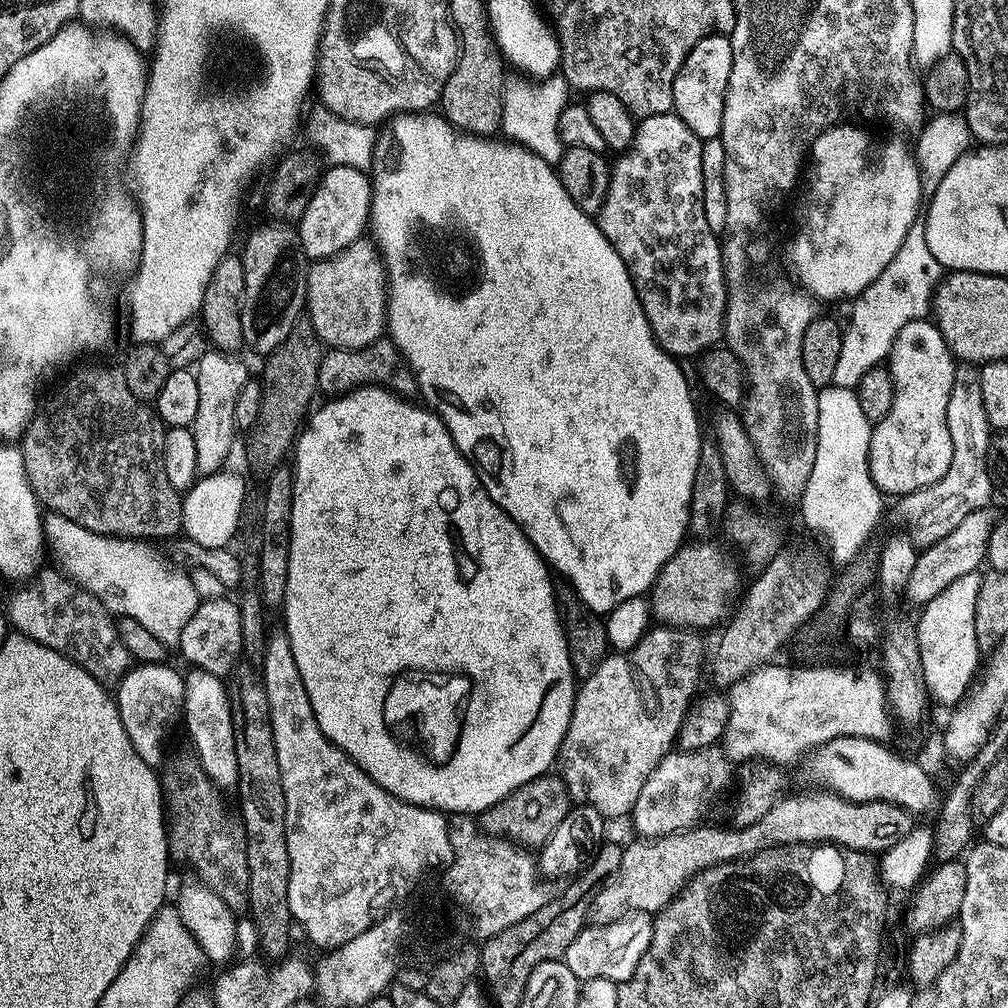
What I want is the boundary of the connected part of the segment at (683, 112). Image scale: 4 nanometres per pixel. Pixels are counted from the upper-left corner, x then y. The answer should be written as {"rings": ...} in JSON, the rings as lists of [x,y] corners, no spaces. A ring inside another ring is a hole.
{"rings":[[[713,34],[702,38],[686,54],[678,74],[674,78],[672,107],[675,115],[700,141],[717,139],[722,130],[722,110],[726,98],[726,86],[732,69],[732,41],[727,35]]]}

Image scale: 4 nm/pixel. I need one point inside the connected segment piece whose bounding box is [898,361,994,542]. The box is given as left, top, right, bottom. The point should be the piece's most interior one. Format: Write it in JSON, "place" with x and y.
{"place":[932,512]}

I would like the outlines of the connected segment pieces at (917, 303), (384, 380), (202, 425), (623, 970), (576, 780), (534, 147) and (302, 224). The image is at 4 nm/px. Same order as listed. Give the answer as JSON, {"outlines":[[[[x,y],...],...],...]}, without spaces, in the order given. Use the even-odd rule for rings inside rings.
{"outlines":[[[[921,214],[911,224],[889,266],[851,303],[853,306],[848,324],[846,320],[842,330],[842,349],[832,384],[855,389],[870,369],[879,367],[891,355],[898,331],[912,321],[925,319],[931,313],[943,276],[943,268],[926,243],[925,215]]],[[[381,338],[365,348],[333,348],[325,351],[318,370],[319,391],[335,398],[356,388],[387,388],[397,396],[412,398],[417,395],[416,376],[411,366],[391,338]]],[[[205,350],[194,365],[198,382],[198,414],[194,418],[191,429],[194,434],[194,446],[198,449],[198,473],[201,477],[211,476],[229,463],[227,460],[228,455],[232,452],[232,439],[238,436],[235,424],[235,407],[238,403],[238,396],[242,394],[242,386],[246,386],[246,382],[250,379],[247,366],[238,357],[236,352]]],[[[629,914],[609,924],[594,924],[584,927],[570,942],[563,962],[580,981],[590,978],[610,978],[617,982],[629,980],[642,958],[652,937],[653,917],[648,914]]],[[[652,626],[630,651],[625,654],[609,654],[605,656],[604,661],[598,666],[598,670],[594,670],[594,674],[590,674],[590,678],[583,680],[577,687],[570,726],[564,735],[564,741],[560,747],[560,755],[558,757],[559,775],[568,788],[569,797],[577,805],[591,804],[605,818],[612,818],[612,816],[627,817],[631,813],[634,802],[638,802],[638,794],[642,794],[642,786],[646,786],[646,778],[650,778],[650,774],[654,774],[658,762],[662,762],[662,758],[673,751],[680,734],[680,728],[684,725],[685,720],[689,719],[690,712],[688,712],[688,707],[691,706],[692,699],[696,696],[696,687],[700,684],[700,675],[703,672],[705,675],[706,672],[706,652],[704,656],[704,640],[700,636],[703,635],[696,630],[671,626]]],[[[553,74],[541,79],[539,82],[524,83],[528,84],[512,84],[512,82],[508,82],[504,85],[504,105],[502,106],[502,118],[500,119],[503,135],[508,135],[505,137],[512,144],[528,149],[538,158],[546,161],[547,164],[559,165],[566,149],[558,134],[558,118],[562,118],[562,110],[570,102],[570,96],[568,96],[570,85],[560,74]]],[[[337,164],[329,167],[310,198],[310,206],[298,221],[300,241],[309,261],[337,256],[346,246],[361,239],[370,224],[372,181],[368,172]]]]}

